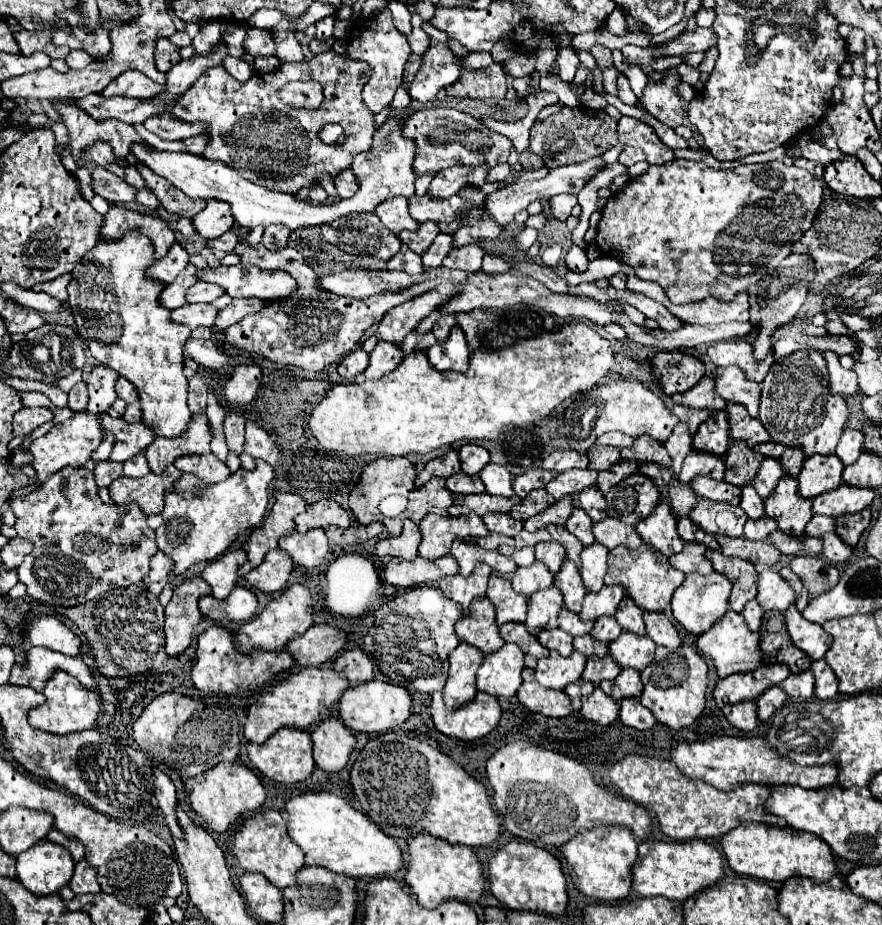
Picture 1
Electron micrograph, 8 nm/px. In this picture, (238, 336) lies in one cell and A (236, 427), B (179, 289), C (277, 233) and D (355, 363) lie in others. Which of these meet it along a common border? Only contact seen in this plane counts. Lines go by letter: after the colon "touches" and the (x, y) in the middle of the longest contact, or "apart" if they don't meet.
A: apart
B: apart
C: touches (272, 249)
D: touches (347, 355)

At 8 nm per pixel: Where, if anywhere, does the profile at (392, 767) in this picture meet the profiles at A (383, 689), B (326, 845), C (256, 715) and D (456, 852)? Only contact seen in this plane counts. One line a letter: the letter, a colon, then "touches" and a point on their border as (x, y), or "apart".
A: touches (384, 733)
B: touches (377, 825)
C: apart
D: touches (444, 840)

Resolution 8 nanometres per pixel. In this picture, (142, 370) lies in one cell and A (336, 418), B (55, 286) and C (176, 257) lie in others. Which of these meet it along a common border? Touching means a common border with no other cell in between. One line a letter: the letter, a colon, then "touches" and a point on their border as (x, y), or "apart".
A: apart
B: touches (67, 289)
C: touches (152, 278)

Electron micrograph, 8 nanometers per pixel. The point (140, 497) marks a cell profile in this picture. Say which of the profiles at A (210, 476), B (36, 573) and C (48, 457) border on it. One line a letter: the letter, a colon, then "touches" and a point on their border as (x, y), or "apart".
A: touches (177, 469)
B: touches (134, 503)
C: apart

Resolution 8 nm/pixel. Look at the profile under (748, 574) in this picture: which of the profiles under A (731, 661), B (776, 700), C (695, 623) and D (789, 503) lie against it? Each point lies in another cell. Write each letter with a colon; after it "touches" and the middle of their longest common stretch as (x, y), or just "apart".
A: touches (734, 611)
B: apart
C: touches (728, 581)
D: apart

